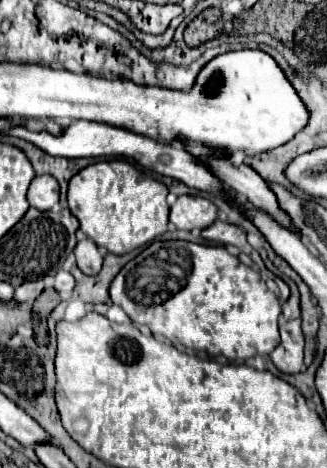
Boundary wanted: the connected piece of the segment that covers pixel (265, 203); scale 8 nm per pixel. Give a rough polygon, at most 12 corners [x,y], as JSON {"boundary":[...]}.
{"boundary":[[223,156],[209,160],[251,206],[301,236],[275,192],[251,166],[233,166]]}

